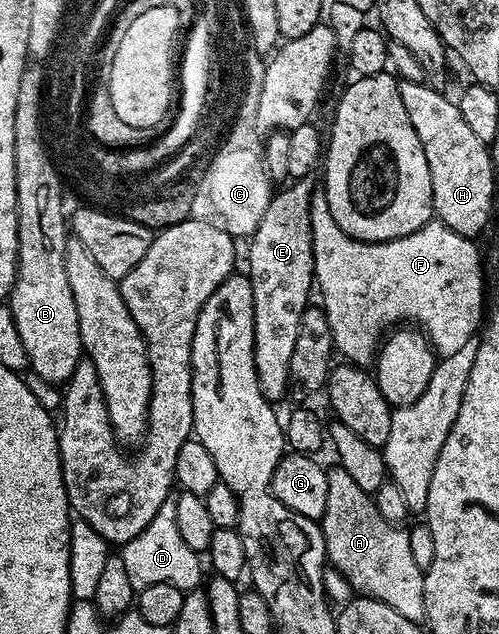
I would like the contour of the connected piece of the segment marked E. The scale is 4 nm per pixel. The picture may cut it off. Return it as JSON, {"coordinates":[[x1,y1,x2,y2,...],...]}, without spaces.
{"coordinates":[[297,180,286,185,281,195,270,197,267,212,253,229,249,242,249,270,247,277,253,293,253,351,255,352,255,372,261,385,263,396,277,404,286,397,287,367,291,364,291,352,295,352,295,336,299,336,299,316,303,316,305,307,310,305,309,289,315,286,313,277,313,244,311,238,311,208,309,201,315,193,312,181]]}

